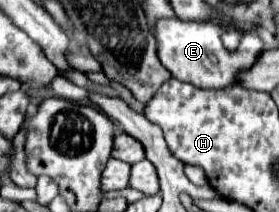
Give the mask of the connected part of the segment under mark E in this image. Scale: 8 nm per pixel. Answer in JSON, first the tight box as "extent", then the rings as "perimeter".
{"extent":[155,18,263,88],"perimeter":[[[179,18],[155,22],[157,54],[161,64],[171,72],[171,76],[189,82],[199,88],[225,88],[233,86],[237,72],[249,68],[263,50],[263,42],[255,32],[245,32],[241,44],[235,52],[225,50],[221,42],[223,30],[211,22],[183,22]]]}

